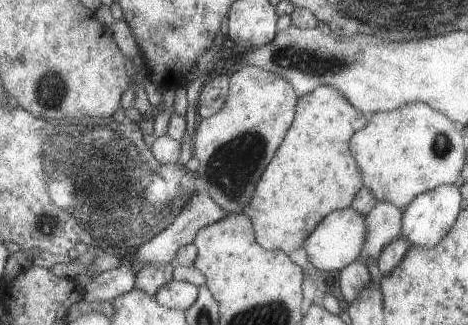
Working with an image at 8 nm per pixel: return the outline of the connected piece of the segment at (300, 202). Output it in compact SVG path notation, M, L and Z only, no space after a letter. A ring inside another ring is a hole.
M328 85L316 86L314 90L300 95L295 111L296 122L291 122L292 130L288 130L288 138L282 137L275 150L276 158L268 162L268 170L263 170L264 178L259 178L252 198L240 210L251 219L256 242L264 250L284 250L288 253L298 249L327 214L349 207L355 194L363 187L363 176L352 158L350 140L354 133L367 125L368 116L356 110L336 88Z

